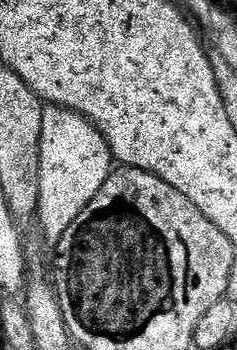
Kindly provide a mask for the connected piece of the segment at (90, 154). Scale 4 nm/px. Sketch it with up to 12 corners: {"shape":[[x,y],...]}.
{"shape":[[70,113],[46,117],[36,219],[56,243],[110,177],[110,145]]}

